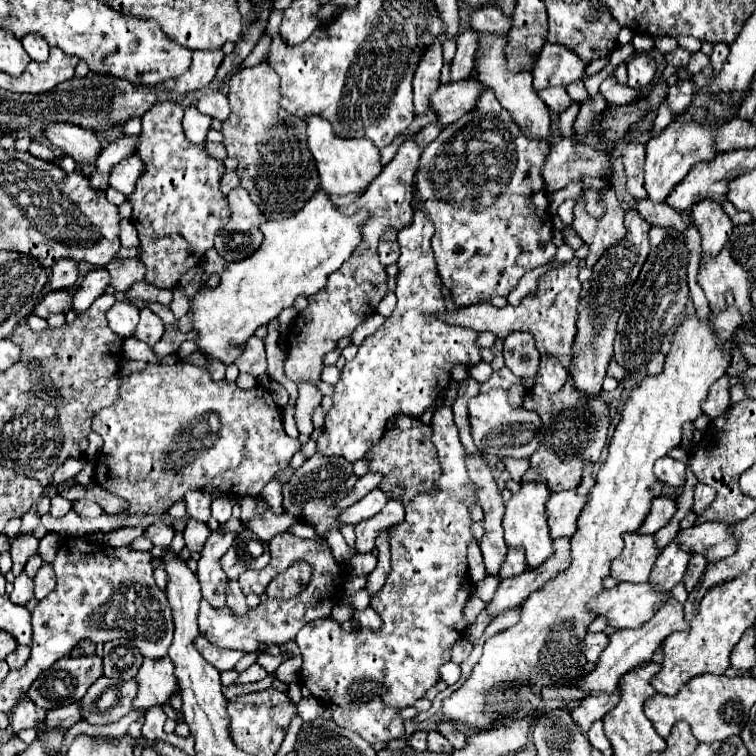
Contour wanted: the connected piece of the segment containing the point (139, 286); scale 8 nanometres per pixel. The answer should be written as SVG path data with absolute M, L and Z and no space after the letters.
M141 280L141 282L133 284L133 286L125 292L125 296L129 296L131 300L139 298L139 300L145 300L145 302L161 302L161 304L169 306L171 300L173 300L173 290L171 290L171 292L165 292L165 290L153 288L151 284L145 284L145 280Z

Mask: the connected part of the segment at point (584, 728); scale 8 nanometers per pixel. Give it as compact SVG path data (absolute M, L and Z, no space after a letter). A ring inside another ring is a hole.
M617 690L613 694L601 694L601 692L595 692L593 696L587 696L573 712L571 712L571 718L577 726L581 726L581 732L587 734L591 724L599 718L603 718L607 712L611 712L611 708L615 708L619 696L617 696Z

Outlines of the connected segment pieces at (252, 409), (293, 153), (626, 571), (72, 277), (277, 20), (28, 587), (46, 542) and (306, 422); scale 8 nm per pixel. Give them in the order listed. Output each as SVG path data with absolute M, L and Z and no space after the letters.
M175 362L175 364L147 364L147 368L143 372L135 372L131 376L127 376L127 380L121 382L119 388L119 400L117 404L113 404L113 408L103 408L101 412L97 412L97 416L93 418L93 432L97 432L103 438L103 450L101 456L97 460L97 468L95 468L95 482L97 486L101 486L103 490L115 494L117 498L127 502L127 510L119 512L121 516L143 516L143 514L163 514L167 512L175 502L183 500L185 492L189 490L199 490L199 492L213 492L219 490L221 494L227 496L259 496L263 486L283 468L287 468L289 460L293 458L293 454L301 448L301 442L297 438L291 438L285 434L283 430L283 420L281 420L281 410L279 406L273 402L271 394L267 388L263 386L255 386L251 390L241 390L235 382L213 382L209 378L209 372L205 368L197 368L185 362Z
M261 62L253 68L235 70L229 78L231 114L221 134L227 154L239 160L241 186L269 220L285 220L299 212L307 198L319 190L319 174L307 146L305 122L287 114L279 104L279 76Z
M625 534L625 548L617 560L611 562L611 576L617 582L647 582L659 552L653 536Z
M59 260L51 268L51 276L49 276L49 290L51 292L67 290L75 282L77 282L77 264L73 264L71 260Z
M271 10L271 18L269 18L269 24L267 24L267 30L265 30L265 34L267 36L277 36L279 34L279 26L281 26L281 12L277 12L277 10Z
M25 574L17 576L15 584L13 584L13 592L9 594L9 600L13 604L25 606L31 598L33 598L33 580L29 576L25 576Z
M49 532L41 538L37 554L43 558L43 562L53 562L55 560L55 552L57 552L61 540L63 540L63 536L57 534L57 532Z
M301 382L297 386L299 386L299 398L297 398L297 414L295 414L295 420L297 420L299 434L303 438L307 438L313 432L311 414L313 414L313 410L321 402L321 392L319 392L319 388L315 384L309 384L309 382Z

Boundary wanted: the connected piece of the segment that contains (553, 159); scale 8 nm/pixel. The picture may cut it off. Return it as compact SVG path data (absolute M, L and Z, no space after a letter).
M563 138L551 146L541 176L547 192L555 192L583 176L613 176L613 158L585 142Z

